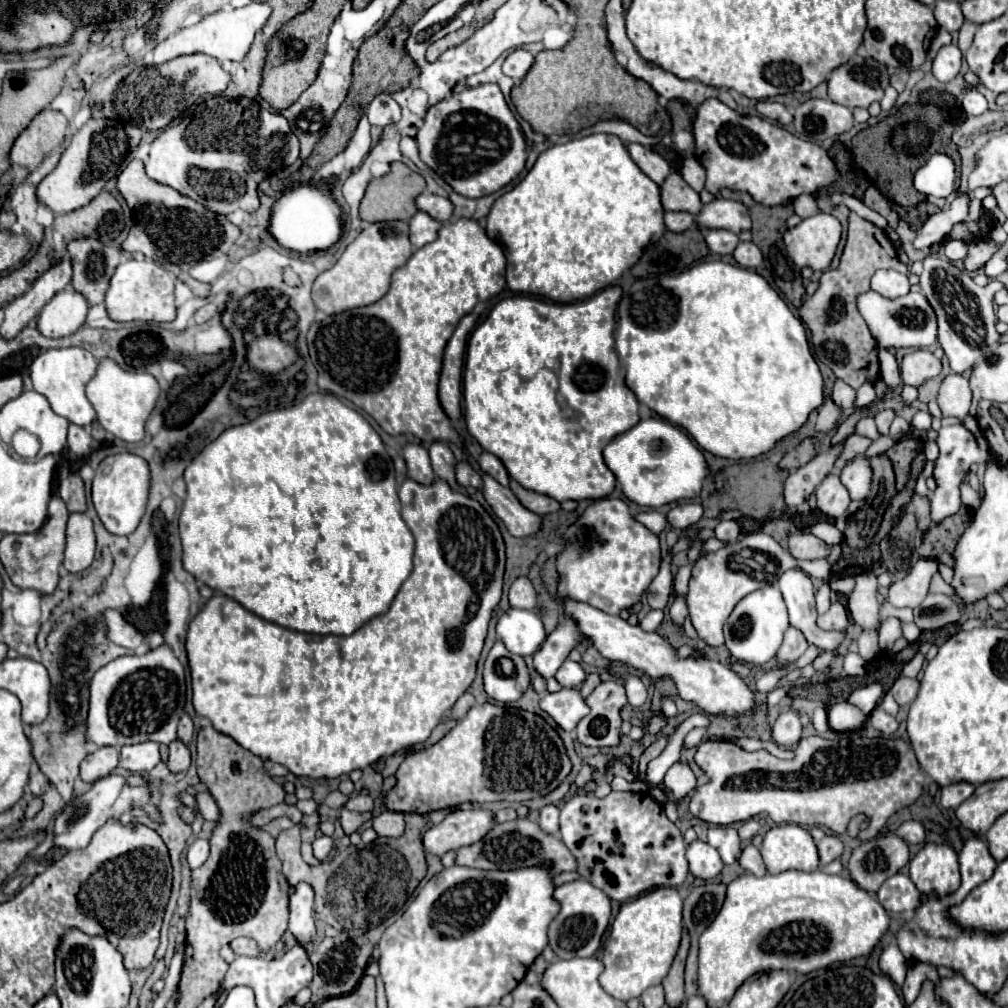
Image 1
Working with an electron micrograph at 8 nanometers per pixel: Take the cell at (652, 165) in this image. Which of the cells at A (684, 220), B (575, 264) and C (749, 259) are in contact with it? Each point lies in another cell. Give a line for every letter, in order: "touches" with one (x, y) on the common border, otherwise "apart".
A: apart
B: touches (641, 168)
C: apart

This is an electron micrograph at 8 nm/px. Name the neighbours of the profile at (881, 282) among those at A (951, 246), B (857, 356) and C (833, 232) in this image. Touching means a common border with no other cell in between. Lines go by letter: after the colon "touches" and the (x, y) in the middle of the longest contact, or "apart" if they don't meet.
A: apart
B: touches (886, 268)
C: apart

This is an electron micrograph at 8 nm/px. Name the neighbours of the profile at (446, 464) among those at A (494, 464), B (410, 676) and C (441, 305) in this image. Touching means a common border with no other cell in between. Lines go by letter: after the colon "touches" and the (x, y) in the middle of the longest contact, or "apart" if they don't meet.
A: apart
B: touches (448, 483)
C: touches (438, 441)

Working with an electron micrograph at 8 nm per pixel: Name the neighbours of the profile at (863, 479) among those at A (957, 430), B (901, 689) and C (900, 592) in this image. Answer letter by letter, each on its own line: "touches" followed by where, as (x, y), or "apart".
A: apart
B: apart
C: apart

